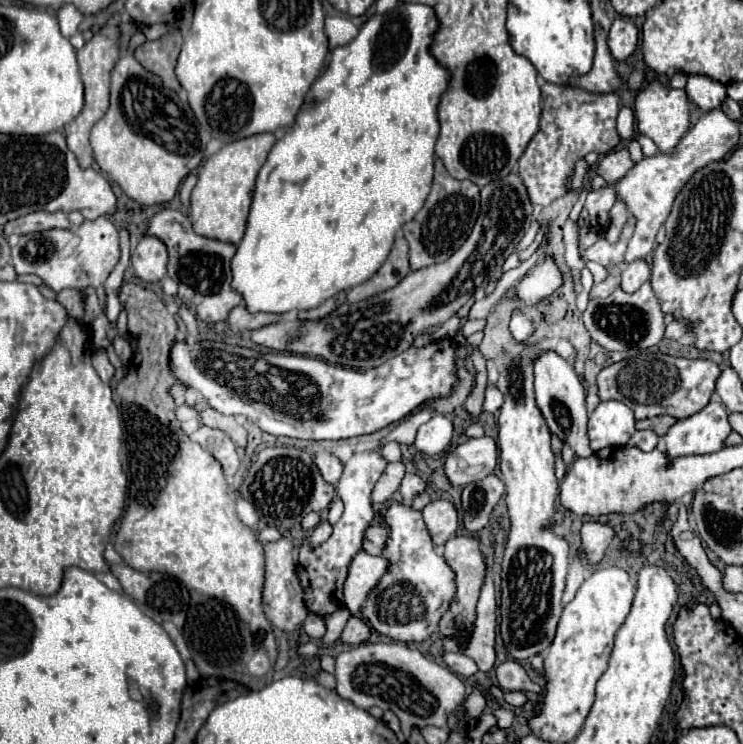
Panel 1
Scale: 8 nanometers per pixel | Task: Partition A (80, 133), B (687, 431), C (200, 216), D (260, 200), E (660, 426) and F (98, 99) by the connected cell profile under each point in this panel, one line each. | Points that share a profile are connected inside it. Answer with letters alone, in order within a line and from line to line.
A F
B
C
D
E

